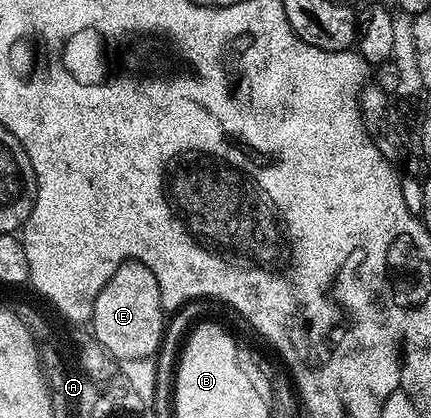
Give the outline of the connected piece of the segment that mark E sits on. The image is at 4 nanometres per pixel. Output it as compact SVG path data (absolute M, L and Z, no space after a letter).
M123 261L104 283L94 300L92 332L109 356L120 360L138 359L146 353L157 354L164 330L164 310L160 283L144 263Z

